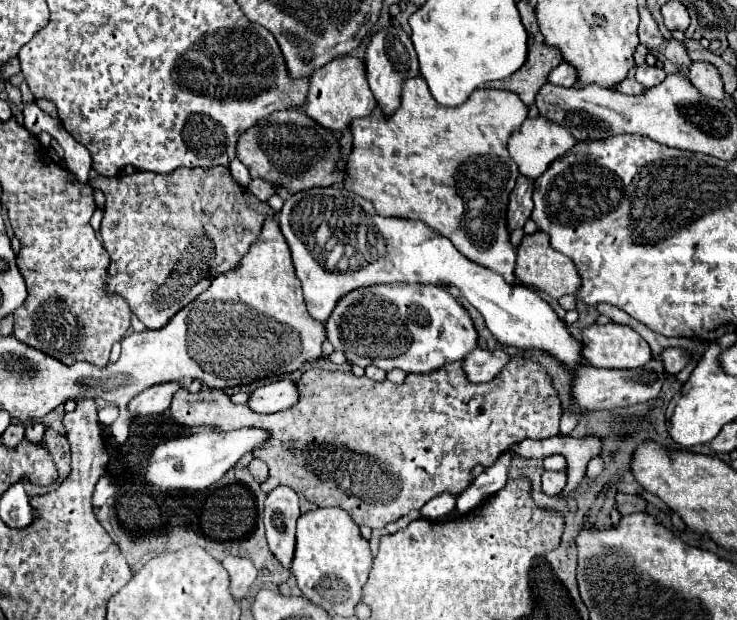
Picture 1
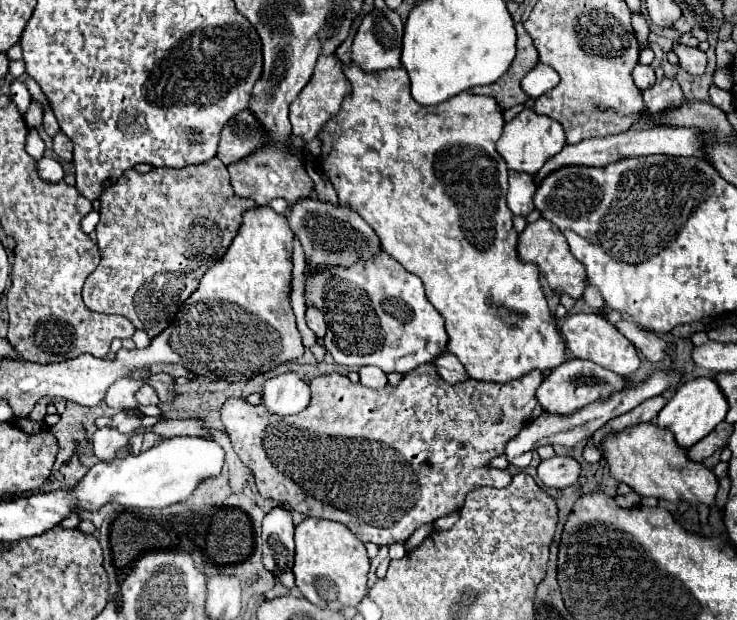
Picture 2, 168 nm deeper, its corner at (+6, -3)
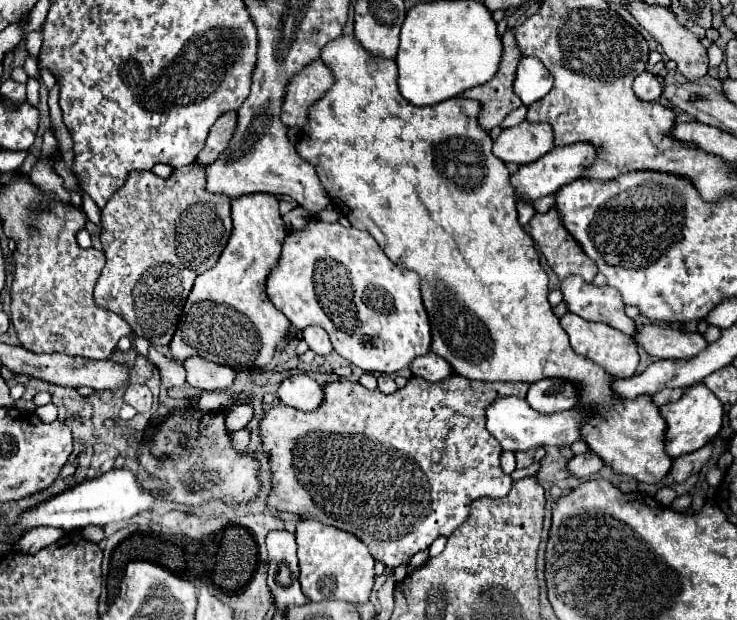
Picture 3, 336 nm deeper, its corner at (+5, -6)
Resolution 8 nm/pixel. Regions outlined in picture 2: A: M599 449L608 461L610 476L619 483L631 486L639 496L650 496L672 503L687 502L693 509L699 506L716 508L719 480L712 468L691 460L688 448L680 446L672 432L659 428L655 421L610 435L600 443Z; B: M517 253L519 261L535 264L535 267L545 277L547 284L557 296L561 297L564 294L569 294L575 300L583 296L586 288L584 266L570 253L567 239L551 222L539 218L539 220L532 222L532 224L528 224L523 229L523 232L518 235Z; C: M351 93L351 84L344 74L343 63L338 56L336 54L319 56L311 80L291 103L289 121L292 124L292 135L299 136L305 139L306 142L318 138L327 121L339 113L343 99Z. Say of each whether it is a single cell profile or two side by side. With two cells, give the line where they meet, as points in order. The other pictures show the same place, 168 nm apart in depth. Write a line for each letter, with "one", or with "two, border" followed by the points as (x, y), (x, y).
A: one
B: one
C: one

